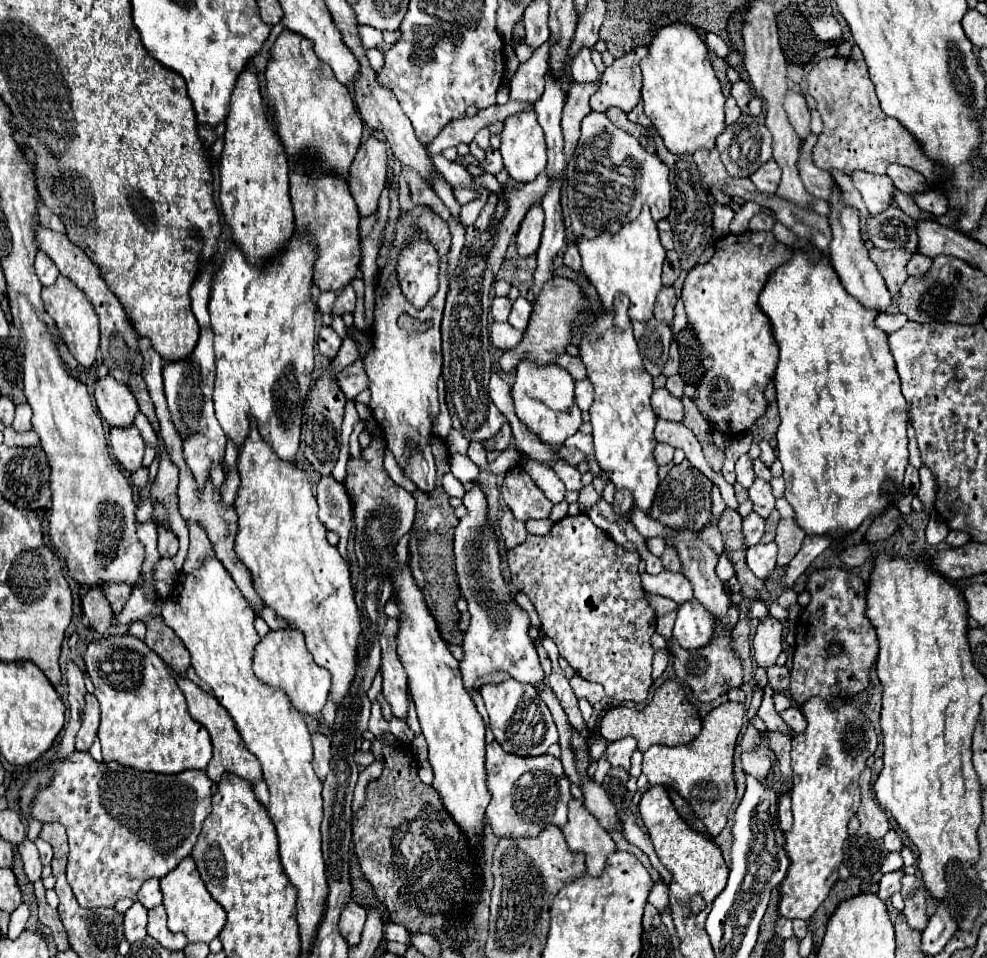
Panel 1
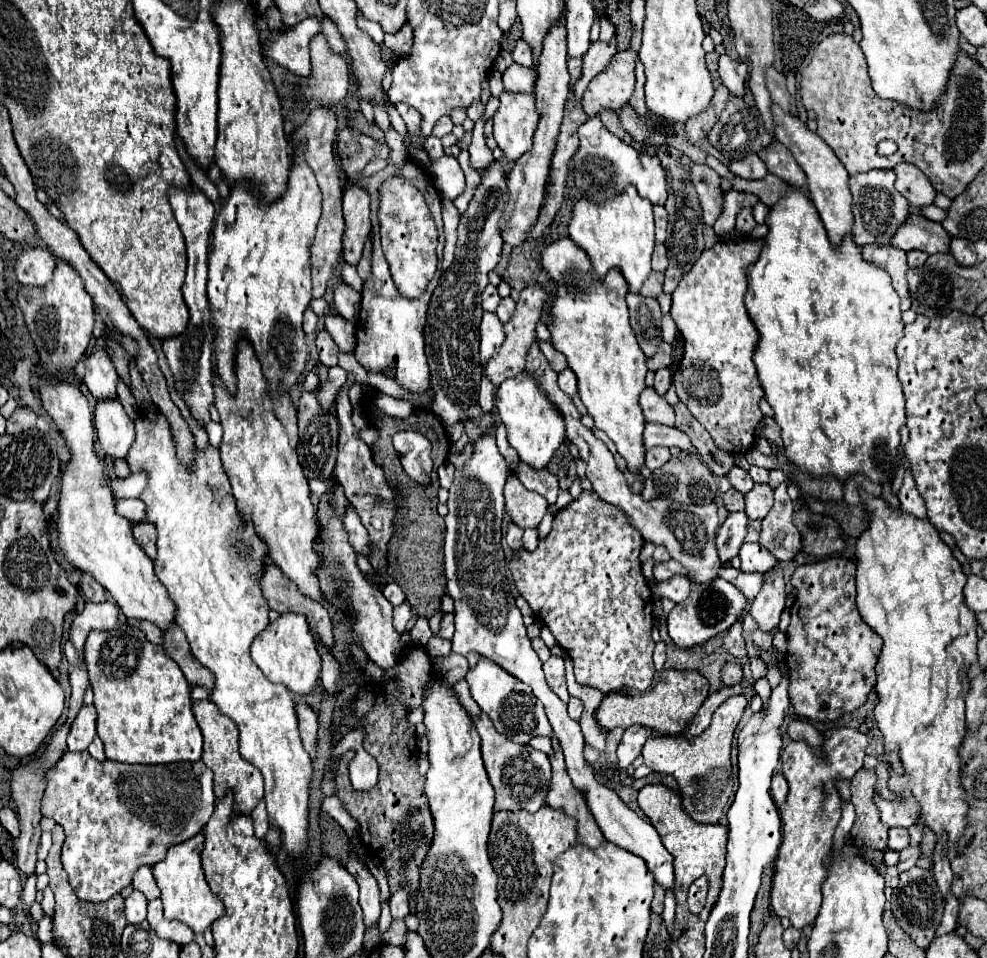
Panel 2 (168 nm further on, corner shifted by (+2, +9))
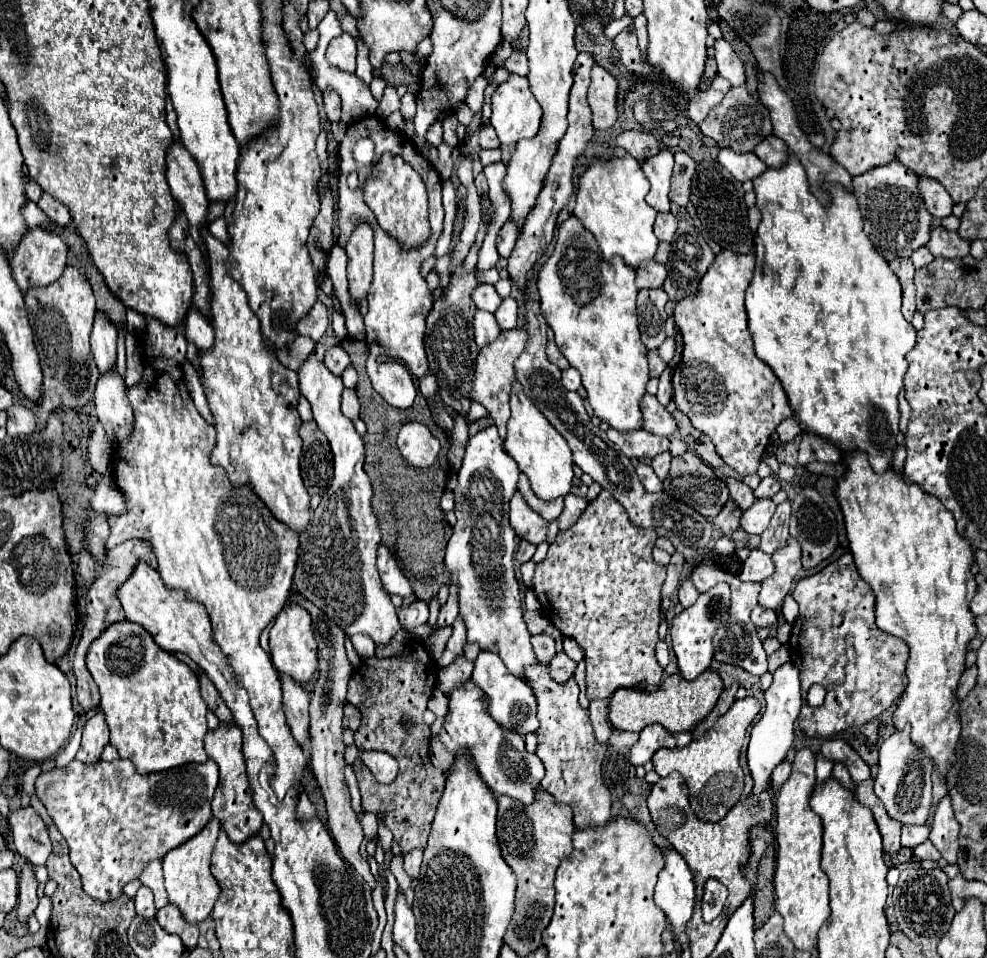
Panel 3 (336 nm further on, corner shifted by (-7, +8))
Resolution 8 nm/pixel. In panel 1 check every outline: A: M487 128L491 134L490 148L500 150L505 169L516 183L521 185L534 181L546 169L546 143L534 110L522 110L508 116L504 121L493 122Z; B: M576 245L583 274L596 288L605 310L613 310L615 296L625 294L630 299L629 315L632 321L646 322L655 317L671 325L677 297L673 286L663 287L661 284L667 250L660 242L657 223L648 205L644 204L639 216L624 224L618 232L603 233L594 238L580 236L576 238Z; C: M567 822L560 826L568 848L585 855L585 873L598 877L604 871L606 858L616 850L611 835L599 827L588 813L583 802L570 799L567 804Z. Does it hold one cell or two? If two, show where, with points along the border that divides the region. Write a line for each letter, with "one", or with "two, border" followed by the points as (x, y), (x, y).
A: two, border (503, 121), (499, 133), (499, 149)
B: two, border (663, 287), (657, 293), (653, 303), (652, 310), (654, 316)
C: one

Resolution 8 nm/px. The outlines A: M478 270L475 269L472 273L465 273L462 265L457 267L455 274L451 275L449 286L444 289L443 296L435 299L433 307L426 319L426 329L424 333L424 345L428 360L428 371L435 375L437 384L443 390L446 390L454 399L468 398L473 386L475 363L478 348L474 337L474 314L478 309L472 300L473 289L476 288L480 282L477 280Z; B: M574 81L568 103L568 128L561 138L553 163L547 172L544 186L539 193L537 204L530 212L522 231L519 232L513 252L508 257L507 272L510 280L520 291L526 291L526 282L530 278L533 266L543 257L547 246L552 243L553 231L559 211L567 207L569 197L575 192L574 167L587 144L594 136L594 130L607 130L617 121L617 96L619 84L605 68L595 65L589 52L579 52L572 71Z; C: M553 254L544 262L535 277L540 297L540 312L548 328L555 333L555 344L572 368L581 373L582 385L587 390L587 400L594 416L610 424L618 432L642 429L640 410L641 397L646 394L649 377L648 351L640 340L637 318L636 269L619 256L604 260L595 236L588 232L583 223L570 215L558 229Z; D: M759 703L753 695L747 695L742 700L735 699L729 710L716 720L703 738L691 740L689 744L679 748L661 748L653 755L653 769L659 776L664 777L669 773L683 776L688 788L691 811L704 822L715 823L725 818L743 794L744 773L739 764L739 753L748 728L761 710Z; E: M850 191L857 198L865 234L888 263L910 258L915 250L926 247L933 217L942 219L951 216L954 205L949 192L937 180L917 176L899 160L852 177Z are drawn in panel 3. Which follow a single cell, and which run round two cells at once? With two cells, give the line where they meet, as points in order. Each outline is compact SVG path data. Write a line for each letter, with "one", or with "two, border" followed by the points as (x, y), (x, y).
A: one
B: two, border (594, 64), (590, 69), (587, 89), (587, 103), (591, 110), (591, 125), (594, 129)
C: one
D: one
E: two, border (920, 177), (917, 180), (919, 193), (926, 209), (934, 216)

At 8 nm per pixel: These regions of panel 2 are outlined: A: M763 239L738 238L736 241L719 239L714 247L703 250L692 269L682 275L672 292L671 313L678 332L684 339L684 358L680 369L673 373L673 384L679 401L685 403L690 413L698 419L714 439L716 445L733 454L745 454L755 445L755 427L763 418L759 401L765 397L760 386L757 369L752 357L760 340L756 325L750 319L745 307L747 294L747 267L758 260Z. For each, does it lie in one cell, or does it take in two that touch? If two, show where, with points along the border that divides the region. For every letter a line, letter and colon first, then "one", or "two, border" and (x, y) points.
A: one

